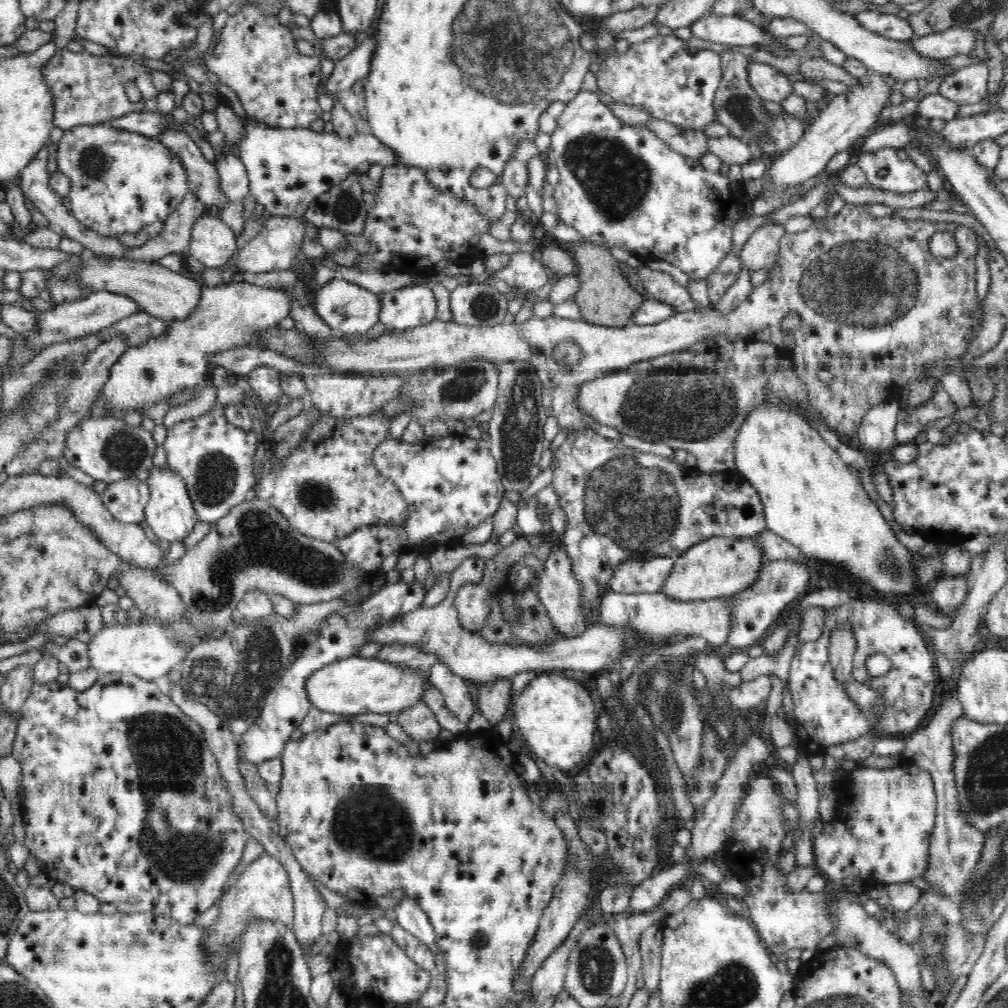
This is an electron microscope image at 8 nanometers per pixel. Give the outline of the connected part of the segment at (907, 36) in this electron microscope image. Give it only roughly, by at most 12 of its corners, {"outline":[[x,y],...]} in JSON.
{"outline":[[894,14],[855,15],[864,29],[889,40],[913,40],[914,31]]}

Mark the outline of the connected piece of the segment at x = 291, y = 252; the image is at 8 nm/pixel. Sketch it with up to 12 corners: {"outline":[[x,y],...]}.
{"outline":[[268,216],[235,254],[236,272],[294,266],[311,230],[301,216]]}

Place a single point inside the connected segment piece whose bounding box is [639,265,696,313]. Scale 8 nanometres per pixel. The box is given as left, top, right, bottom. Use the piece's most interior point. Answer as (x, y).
(659, 285)

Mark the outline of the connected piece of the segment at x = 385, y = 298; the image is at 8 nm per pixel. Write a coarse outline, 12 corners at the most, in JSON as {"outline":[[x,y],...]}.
{"outline":[[427,281],[381,295],[388,332],[428,324],[437,300]]}

